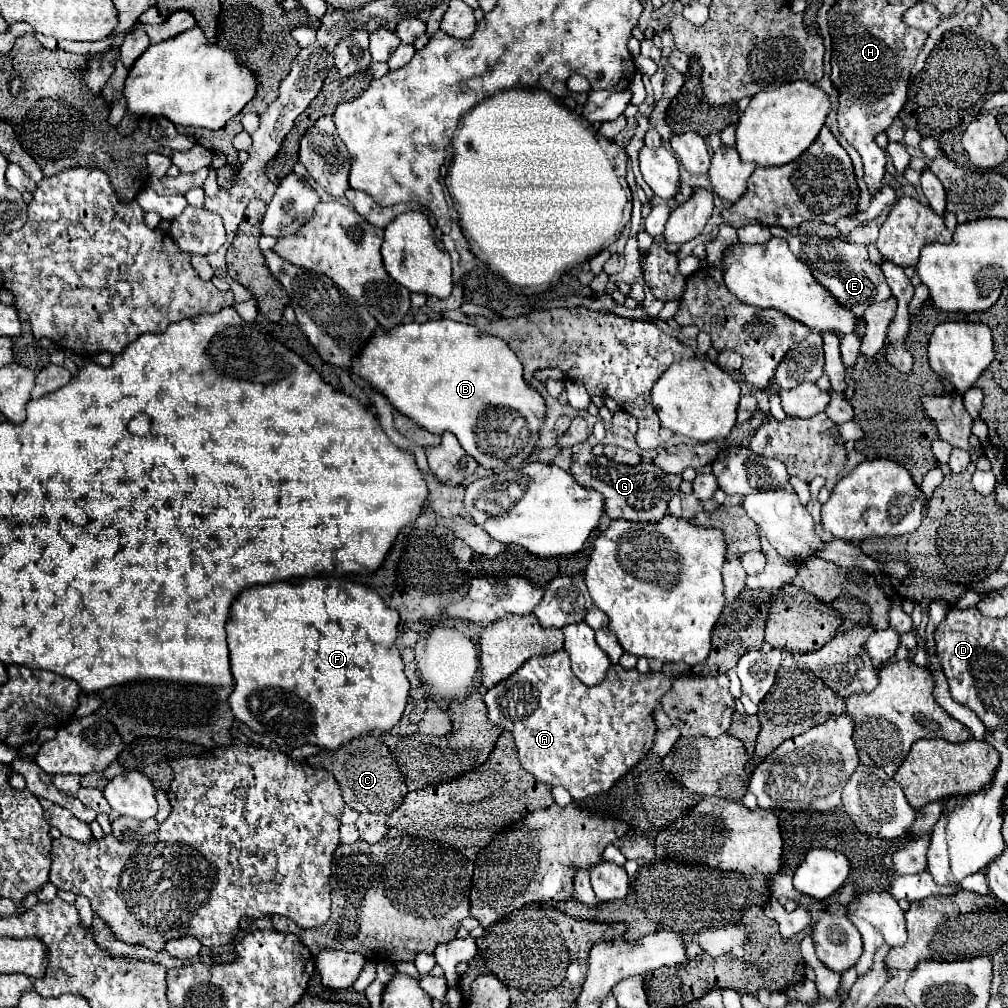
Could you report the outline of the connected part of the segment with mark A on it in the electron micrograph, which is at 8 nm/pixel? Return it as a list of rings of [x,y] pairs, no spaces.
[[[560,650],[548,656],[532,656],[526,660],[510,678],[492,686],[492,690],[486,690],[484,704],[488,708],[490,722],[512,734],[518,760],[522,768],[536,778],[536,782],[550,788],[562,786],[574,800],[584,800],[588,796],[608,792],[652,750],[656,734],[654,710],[670,688],[672,680],[662,672],[640,674],[636,668],[626,672],[618,664],[612,664],[608,678],[604,678],[600,686],[584,686],[574,676],[568,654]]]

